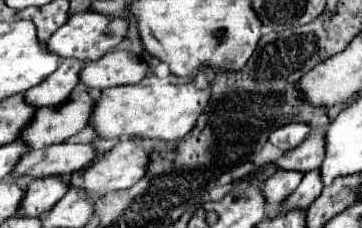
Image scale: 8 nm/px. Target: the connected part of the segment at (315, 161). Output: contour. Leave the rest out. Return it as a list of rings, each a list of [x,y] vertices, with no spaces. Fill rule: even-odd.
[[[324,127],[316,129],[312,135],[308,135],[300,147],[286,151],[280,159],[274,161],[276,169],[292,169],[292,171],[300,171],[300,173],[308,173],[320,167],[322,163],[322,149],[324,149]]]

